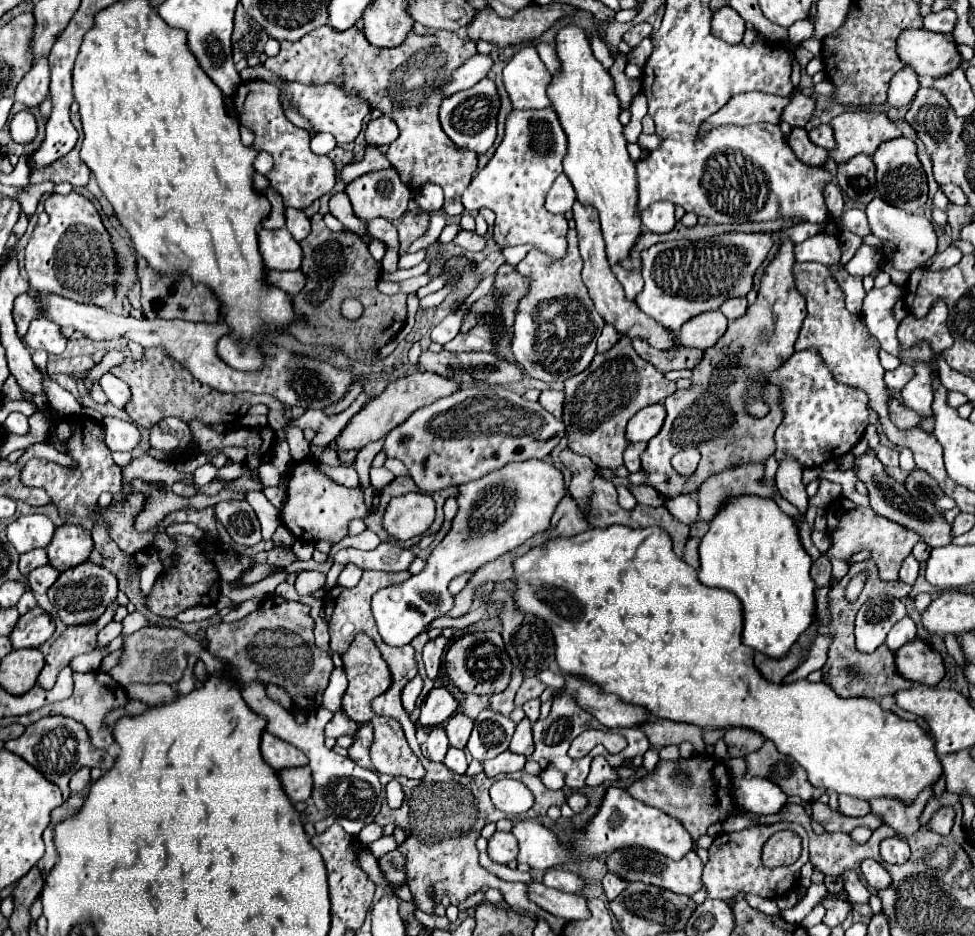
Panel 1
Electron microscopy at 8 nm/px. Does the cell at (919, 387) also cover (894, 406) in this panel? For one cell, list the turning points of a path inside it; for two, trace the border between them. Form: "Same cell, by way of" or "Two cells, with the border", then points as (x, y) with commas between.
Two cells, with the border (899, 397), (902, 404), (922, 415), (922, 423), (918, 427)

